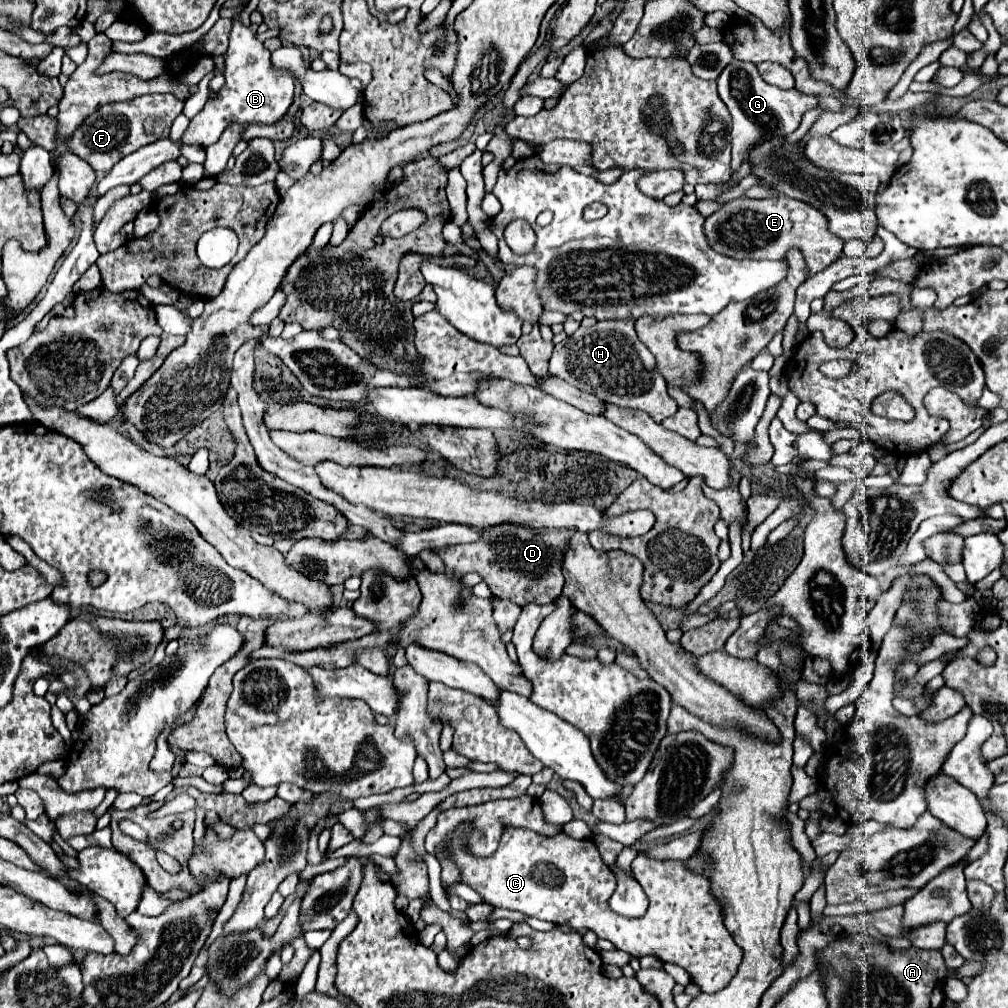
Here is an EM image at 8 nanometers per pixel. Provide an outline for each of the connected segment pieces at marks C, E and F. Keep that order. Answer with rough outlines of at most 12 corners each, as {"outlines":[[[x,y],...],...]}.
{"outlines":[[[507,827],[493,857],[453,845],[491,905],[725,989],[741,949],[683,861],[631,868],[649,906],[609,909],[593,839]],[[783,195],[739,197],[705,219],[711,249],[785,259],[806,279],[845,245],[823,213]],[[171,93],[103,105],[69,139],[97,173],[169,137]]]}

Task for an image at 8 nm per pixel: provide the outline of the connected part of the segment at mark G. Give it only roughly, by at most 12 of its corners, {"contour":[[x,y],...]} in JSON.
{"contour":[[733,59],[719,97],[733,119],[737,171],[747,151],[793,133],[817,99],[763,81]]}

